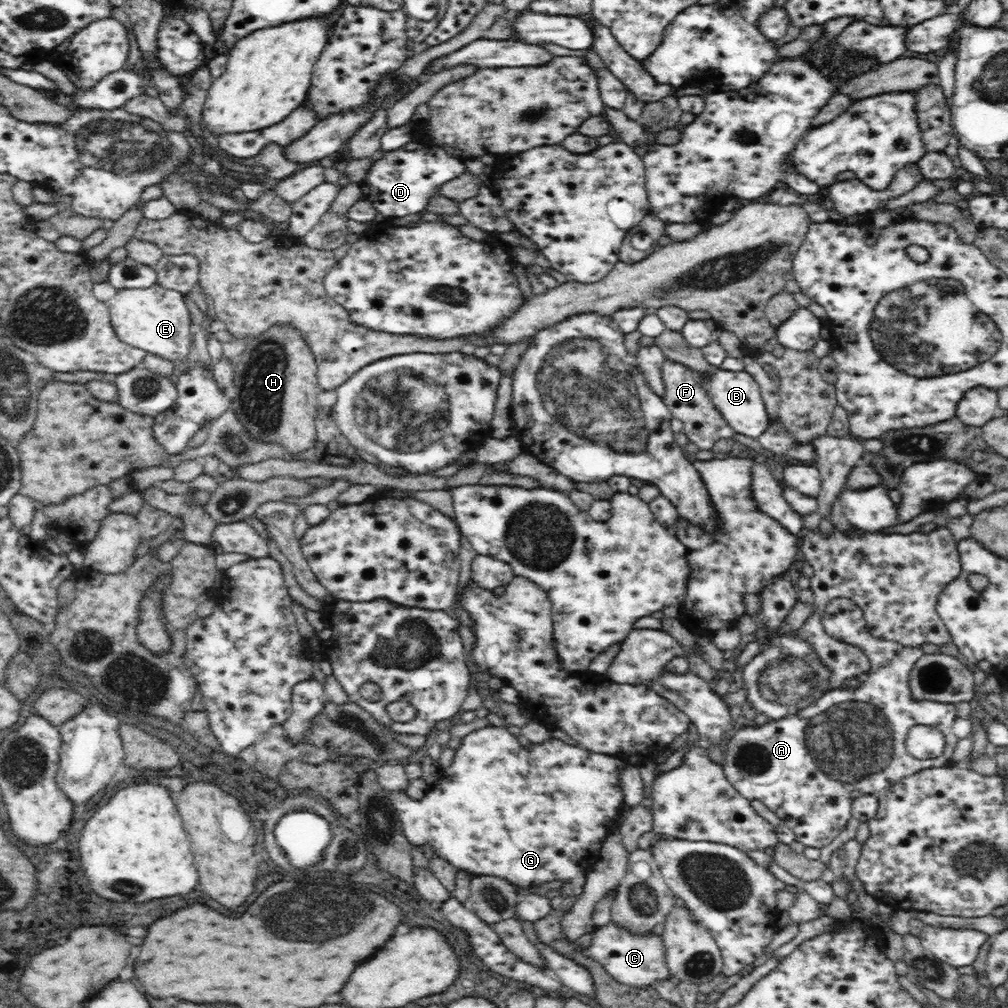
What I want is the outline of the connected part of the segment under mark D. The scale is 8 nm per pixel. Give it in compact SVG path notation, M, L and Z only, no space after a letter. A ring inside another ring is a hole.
M412 145L403 149L386 151L383 158L371 164L365 178L359 182L362 198L384 216L402 218L408 214L421 213L428 200L438 195L438 190L467 171L462 159L450 156L442 147Z

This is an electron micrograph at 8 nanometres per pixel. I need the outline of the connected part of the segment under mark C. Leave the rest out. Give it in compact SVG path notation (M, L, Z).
M613 921L604 926L595 926L592 935L591 945L584 949L585 955L600 962L618 982L644 988L646 985L653 986L657 980L670 978L671 974L665 961L664 943L660 935L652 932L632 934Z

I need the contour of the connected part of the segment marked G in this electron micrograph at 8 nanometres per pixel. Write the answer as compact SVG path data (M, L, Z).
M490 725L462 738L460 747L455 750L452 764L446 768L441 767L438 782L426 790L421 800L413 800L405 792L390 790L388 801L398 811L401 829L408 842L421 850L424 844L430 844L434 854L446 859L456 867L456 870L466 870L473 876L492 875L504 878L519 889L538 888L541 884L565 880L569 883L564 885L562 896L576 895L579 898L586 884L585 876L600 858L604 837L618 831L618 818L624 806L619 770L627 764L624 758L592 752L582 746L566 744L557 738L548 738L546 742L540 742L540 744L531 743L530 747L526 748L520 744L516 736L508 732L507 728Z

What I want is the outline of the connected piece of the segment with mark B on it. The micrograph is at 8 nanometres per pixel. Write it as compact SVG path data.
M717 367L714 373L704 373L706 382L706 393L711 403L718 409L718 412L726 419L734 432L758 438L771 423L766 412L761 391L754 377L744 371L731 371Z

